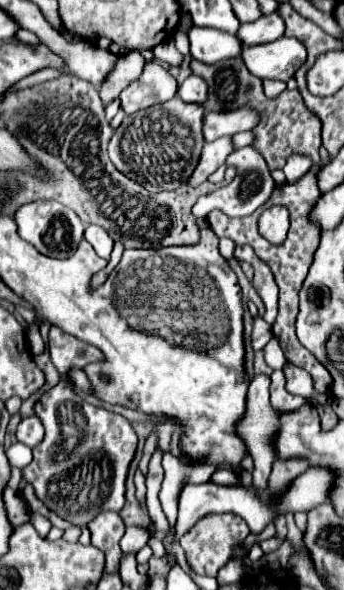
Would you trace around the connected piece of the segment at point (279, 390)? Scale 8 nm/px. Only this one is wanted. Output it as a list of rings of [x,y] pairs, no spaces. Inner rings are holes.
[[[274,371],[272,373],[272,385],[270,385],[270,395],[272,395],[272,405],[278,413],[288,413],[288,411],[296,411],[300,409],[306,399],[304,397],[296,397],[296,395],[290,395],[286,391],[286,377],[282,371]]]

